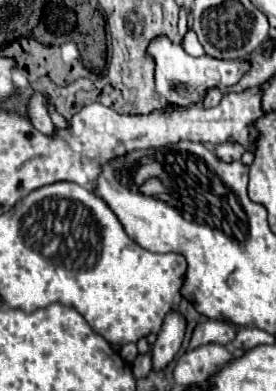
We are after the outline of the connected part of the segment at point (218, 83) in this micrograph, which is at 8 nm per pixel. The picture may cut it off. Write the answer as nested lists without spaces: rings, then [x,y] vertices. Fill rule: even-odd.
[[[165,34],[155,36],[147,50],[145,56],[151,58],[155,62],[155,88],[157,94],[161,98],[165,98],[165,102],[169,106],[179,106],[185,108],[189,104],[197,104],[205,98],[205,92],[211,88],[229,88],[233,84],[237,84],[241,80],[243,74],[249,72],[251,68],[251,60],[249,58],[239,58],[239,60],[219,60],[213,56],[191,56],[183,50],[183,46],[179,42],[169,40]],[[185,94],[189,94],[189,98],[185,98]]]

